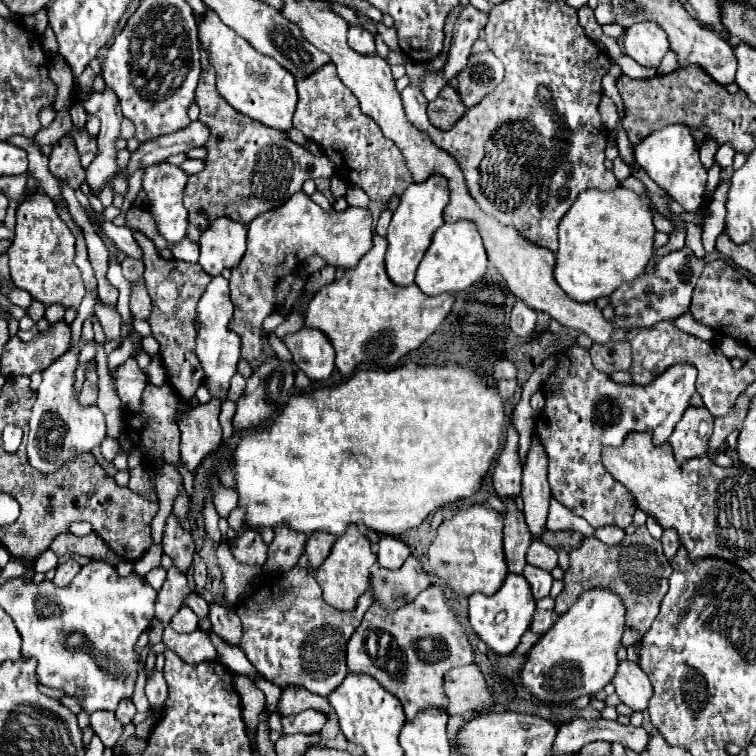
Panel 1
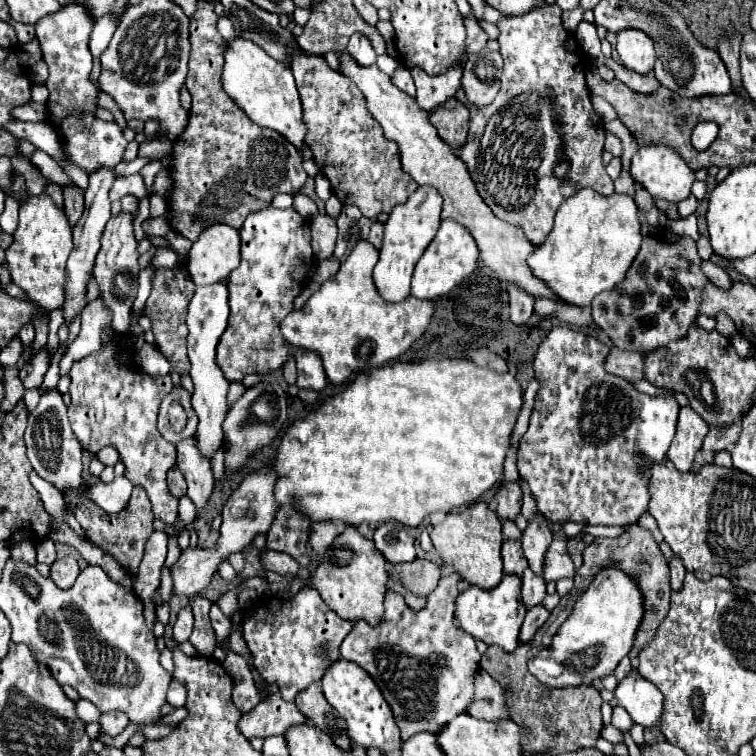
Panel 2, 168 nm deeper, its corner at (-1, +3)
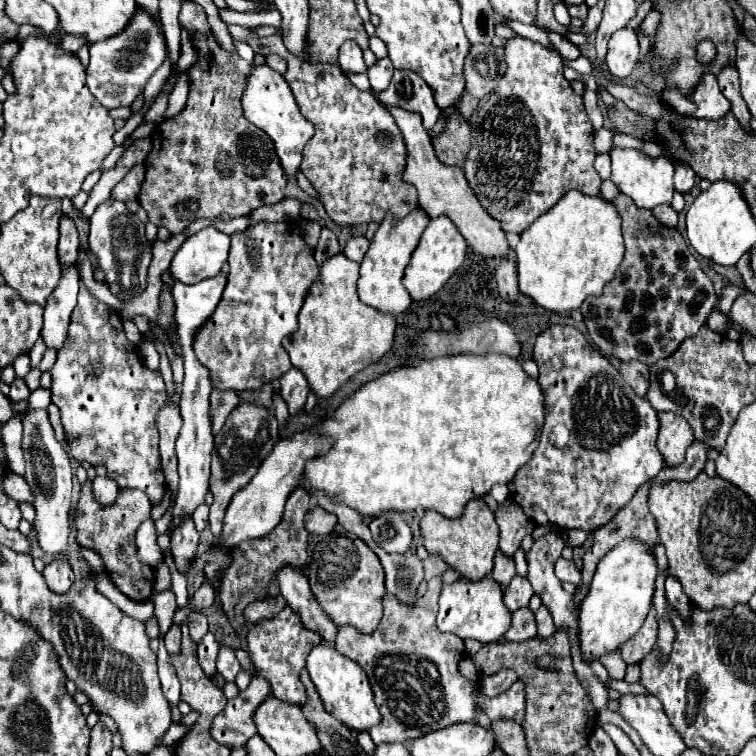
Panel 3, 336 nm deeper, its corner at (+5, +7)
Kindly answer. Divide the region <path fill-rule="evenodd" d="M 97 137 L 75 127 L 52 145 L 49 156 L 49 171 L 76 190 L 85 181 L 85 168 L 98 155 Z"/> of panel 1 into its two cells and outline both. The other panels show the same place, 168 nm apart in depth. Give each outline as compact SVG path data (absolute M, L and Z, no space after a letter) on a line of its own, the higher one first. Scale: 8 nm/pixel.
M72 127L69 131L69 136L72 136L74 143L80 153L80 161L82 166L88 168L90 163L95 160L96 155L98 155L99 146L97 137L92 137L86 131L78 130Z
M69 133L52 145L49 156L49 171L76 190L85 181L85 169L80 161L80 153Z

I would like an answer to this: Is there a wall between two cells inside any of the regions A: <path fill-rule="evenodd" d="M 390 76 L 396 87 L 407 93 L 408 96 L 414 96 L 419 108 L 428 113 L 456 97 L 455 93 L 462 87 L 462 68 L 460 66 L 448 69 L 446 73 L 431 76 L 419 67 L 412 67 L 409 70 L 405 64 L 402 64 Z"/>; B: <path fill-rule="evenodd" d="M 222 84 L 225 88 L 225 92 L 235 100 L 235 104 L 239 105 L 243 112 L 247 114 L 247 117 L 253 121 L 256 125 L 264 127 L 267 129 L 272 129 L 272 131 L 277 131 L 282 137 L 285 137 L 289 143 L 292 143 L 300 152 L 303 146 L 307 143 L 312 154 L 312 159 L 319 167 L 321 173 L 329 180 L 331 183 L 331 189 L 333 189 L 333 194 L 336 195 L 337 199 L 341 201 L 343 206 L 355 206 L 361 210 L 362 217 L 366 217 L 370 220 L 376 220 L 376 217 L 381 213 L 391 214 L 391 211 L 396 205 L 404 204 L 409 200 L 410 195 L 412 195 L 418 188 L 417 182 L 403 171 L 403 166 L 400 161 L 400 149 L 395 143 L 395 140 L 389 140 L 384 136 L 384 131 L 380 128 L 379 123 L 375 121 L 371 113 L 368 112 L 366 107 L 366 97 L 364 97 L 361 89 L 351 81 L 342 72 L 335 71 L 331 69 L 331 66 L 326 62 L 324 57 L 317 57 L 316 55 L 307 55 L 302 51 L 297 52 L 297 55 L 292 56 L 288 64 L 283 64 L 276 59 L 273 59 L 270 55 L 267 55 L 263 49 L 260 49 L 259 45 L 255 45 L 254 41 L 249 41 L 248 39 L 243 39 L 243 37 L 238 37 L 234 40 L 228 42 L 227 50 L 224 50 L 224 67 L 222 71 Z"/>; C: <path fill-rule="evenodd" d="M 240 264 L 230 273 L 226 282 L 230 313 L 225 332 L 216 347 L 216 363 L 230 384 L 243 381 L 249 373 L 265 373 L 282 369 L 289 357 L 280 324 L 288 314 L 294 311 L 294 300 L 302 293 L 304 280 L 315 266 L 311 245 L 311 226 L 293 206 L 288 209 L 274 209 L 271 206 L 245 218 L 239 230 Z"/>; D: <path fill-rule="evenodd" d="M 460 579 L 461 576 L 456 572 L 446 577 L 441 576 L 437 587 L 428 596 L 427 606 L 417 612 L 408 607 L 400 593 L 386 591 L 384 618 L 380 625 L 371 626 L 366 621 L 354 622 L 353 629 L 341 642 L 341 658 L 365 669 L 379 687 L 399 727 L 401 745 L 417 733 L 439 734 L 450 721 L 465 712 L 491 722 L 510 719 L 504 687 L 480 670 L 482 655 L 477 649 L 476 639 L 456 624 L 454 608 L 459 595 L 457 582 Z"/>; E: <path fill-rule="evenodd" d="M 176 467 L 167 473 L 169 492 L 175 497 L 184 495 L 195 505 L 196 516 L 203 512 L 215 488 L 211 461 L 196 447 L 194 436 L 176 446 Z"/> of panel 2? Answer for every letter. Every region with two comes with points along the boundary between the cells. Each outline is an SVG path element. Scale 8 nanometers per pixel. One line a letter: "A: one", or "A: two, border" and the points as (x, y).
A: two, border (410, 70), (410, 77), (415, 87), (415, 95)
B: two, border (288, 63), (301, 103), (302, 121), (307, 129), (304, 139), (305, 143)
C: one
D: two, border (480, 670), (473, 677), (474, 695), (468, 711)
E: two, border (176, 465), (185, 481), (185, 494)

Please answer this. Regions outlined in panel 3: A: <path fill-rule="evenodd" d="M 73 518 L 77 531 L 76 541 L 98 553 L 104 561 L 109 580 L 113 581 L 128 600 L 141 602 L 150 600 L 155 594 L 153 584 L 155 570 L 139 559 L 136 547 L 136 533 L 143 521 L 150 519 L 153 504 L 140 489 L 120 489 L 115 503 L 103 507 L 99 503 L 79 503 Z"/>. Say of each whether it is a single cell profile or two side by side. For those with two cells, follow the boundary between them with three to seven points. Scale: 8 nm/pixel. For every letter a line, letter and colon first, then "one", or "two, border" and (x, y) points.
A: one

